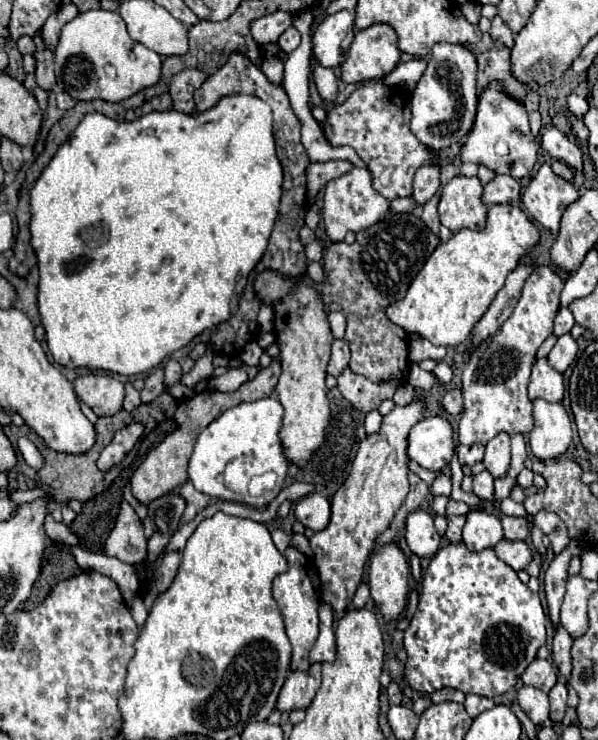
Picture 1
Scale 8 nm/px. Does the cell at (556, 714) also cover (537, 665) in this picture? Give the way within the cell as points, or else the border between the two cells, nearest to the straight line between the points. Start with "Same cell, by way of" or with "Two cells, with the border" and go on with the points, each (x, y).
Two cells, with the border (548, 694), (552, 690), (552, 687), (554, 687), (554, 685), (556, 685), (556, 683), (559, 682), (561, 678)

